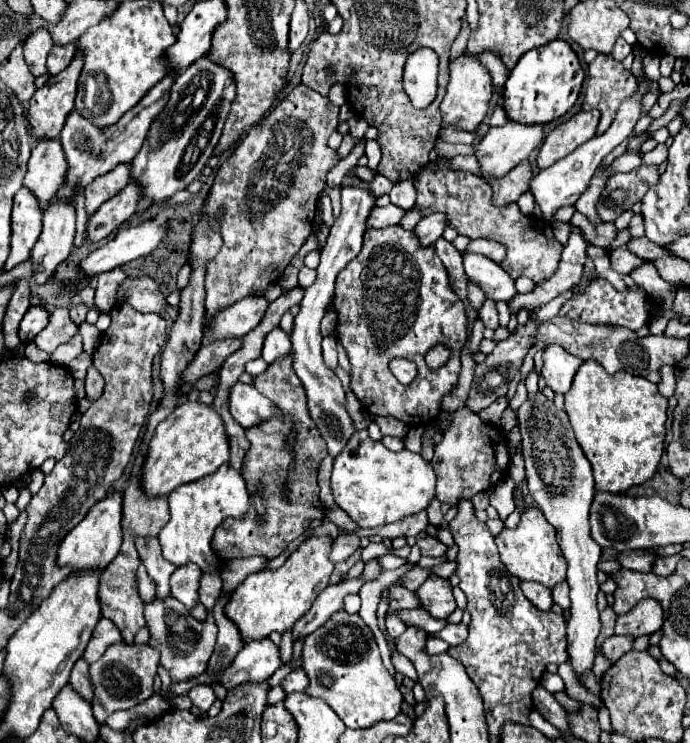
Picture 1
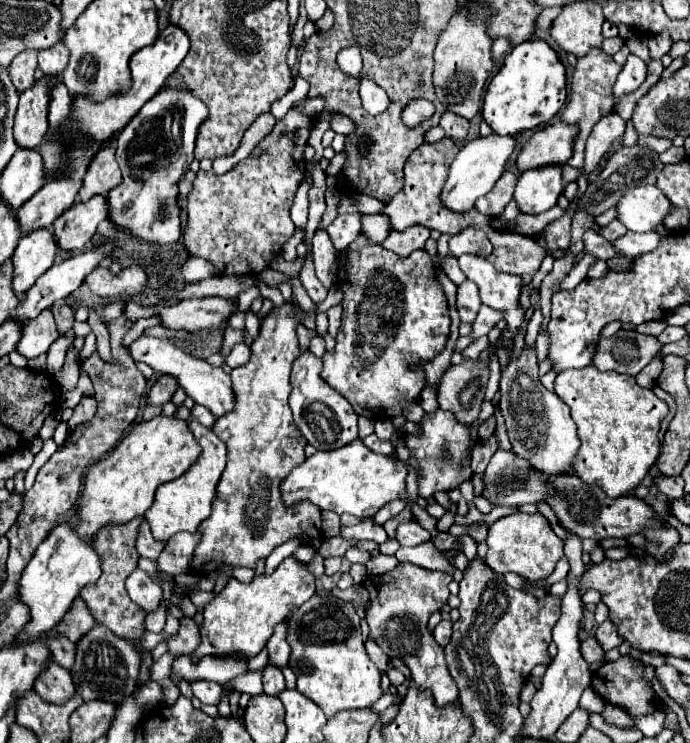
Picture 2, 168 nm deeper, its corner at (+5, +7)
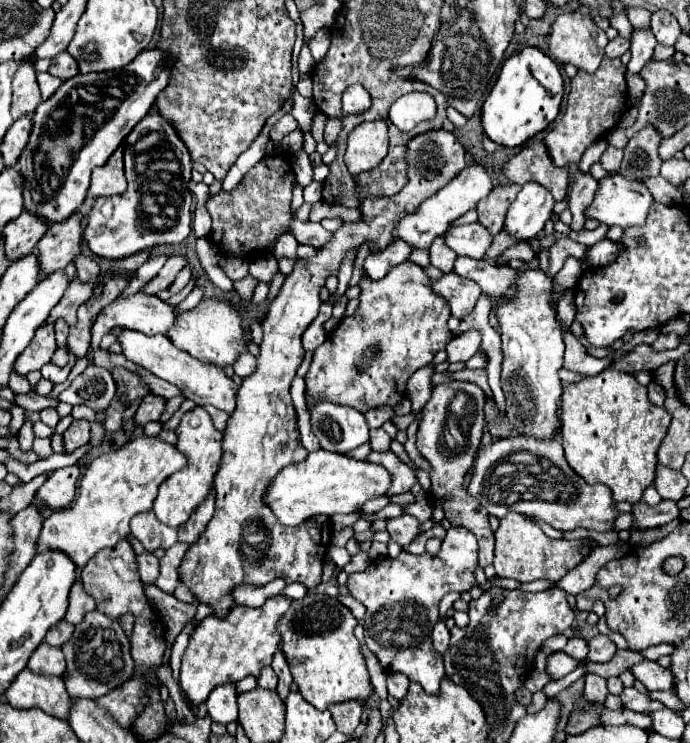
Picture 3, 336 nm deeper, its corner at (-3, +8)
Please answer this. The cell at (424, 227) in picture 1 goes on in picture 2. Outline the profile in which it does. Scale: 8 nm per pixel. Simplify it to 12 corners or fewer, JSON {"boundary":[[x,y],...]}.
{"boundary":[[425,225],[391,231],[383,241],[401,257],[423,249],[431,231]]}

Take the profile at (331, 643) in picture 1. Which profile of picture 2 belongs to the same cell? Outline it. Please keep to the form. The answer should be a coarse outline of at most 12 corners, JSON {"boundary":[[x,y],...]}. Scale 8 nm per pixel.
{"boundary":[[351,603],[291,613],[297,691],[341,711],[383,697]]}

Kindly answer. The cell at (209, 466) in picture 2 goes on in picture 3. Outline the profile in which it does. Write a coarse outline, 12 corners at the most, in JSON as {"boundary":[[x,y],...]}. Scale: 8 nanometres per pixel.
{"boundary":[[203,406],[185,412],[183,470],[159,486],[157,518],[185,524],[213,484],[223,434]]}

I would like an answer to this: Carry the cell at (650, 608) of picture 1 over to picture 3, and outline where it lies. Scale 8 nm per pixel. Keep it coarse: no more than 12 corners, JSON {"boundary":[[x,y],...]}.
{"boundary":[[603,634],[591,638],[587,662],[609,662],[617,652]]}

